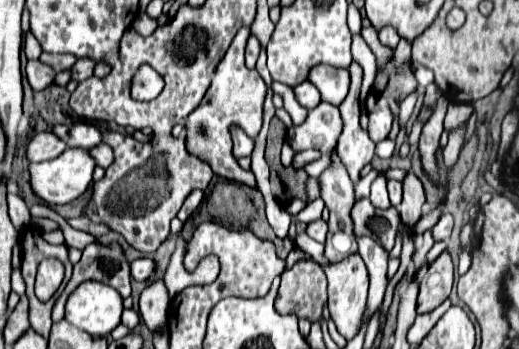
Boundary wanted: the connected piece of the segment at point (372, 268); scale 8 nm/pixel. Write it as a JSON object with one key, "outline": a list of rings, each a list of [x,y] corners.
{"outline":[[[362,237],[358,239],[358,253],[364,259],[368,273],[370,273],[370,289],[368,289],[368,301],[366,301],[366,311],[362,315],[362,325],[360,329],[372,319],[376,309],[382,305],[382,297],[388,285],[388,251],[376,243],[372,237]]]}

